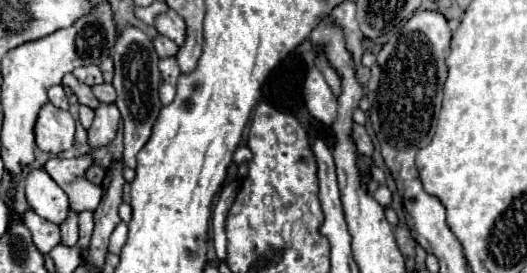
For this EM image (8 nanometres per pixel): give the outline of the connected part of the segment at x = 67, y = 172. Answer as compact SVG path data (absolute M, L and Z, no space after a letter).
M90 155L78 157L78 159L50 159L44 169L46 173L66 191L70 199L70 209L80 213L84 209L94 211L98 207L98 201L102 197L102 187L90 183L84 177L86 167L92 163Z

